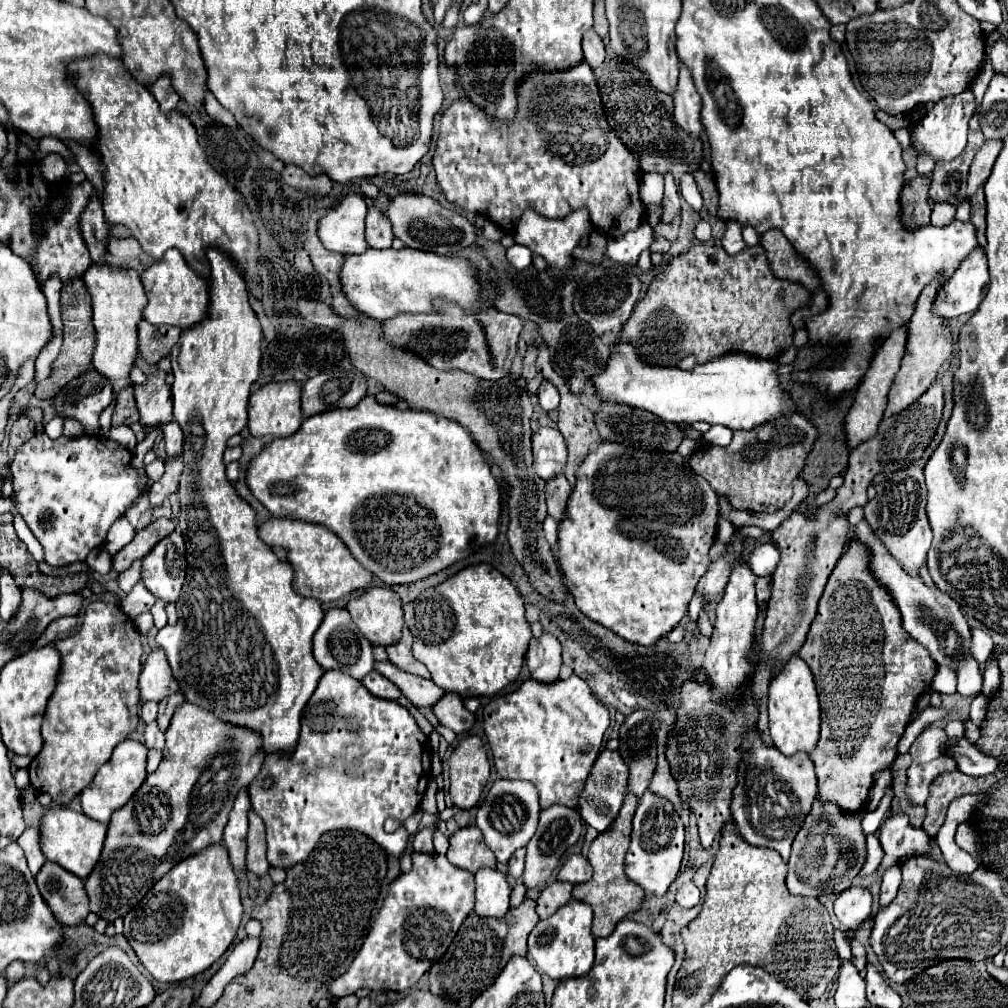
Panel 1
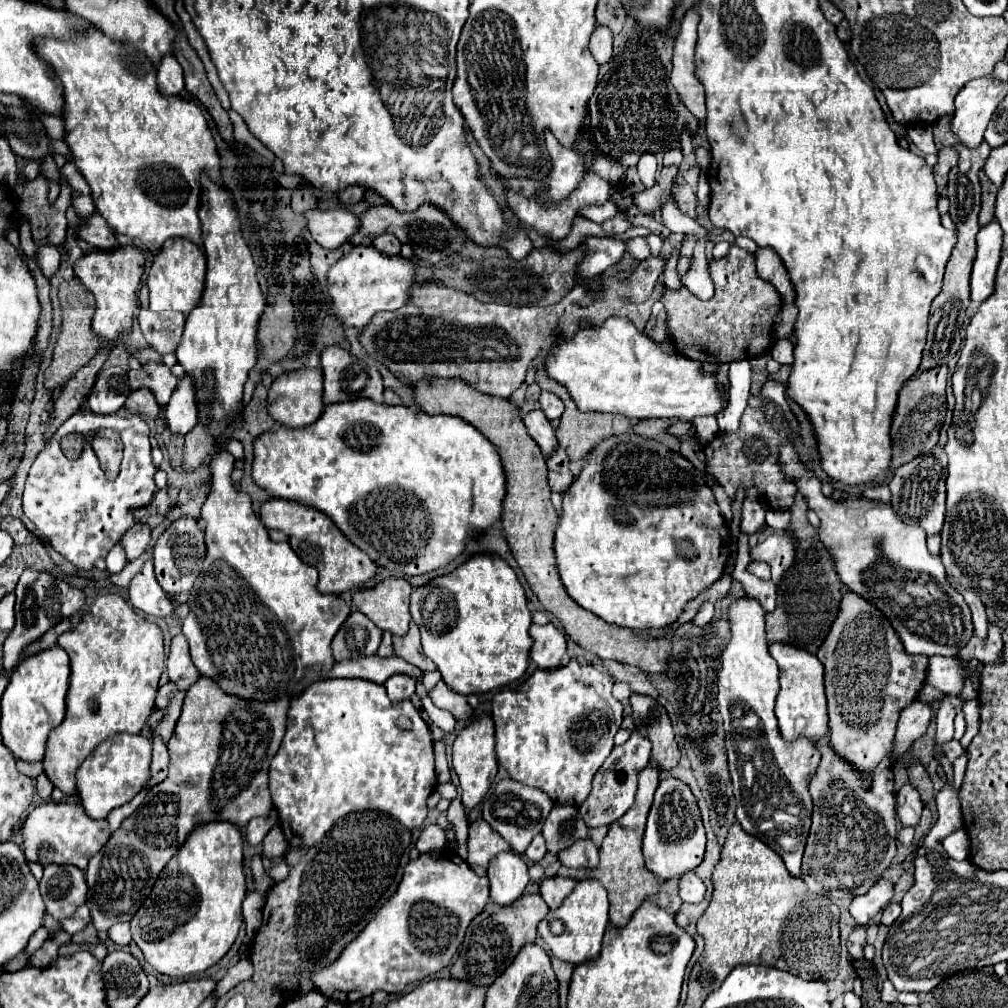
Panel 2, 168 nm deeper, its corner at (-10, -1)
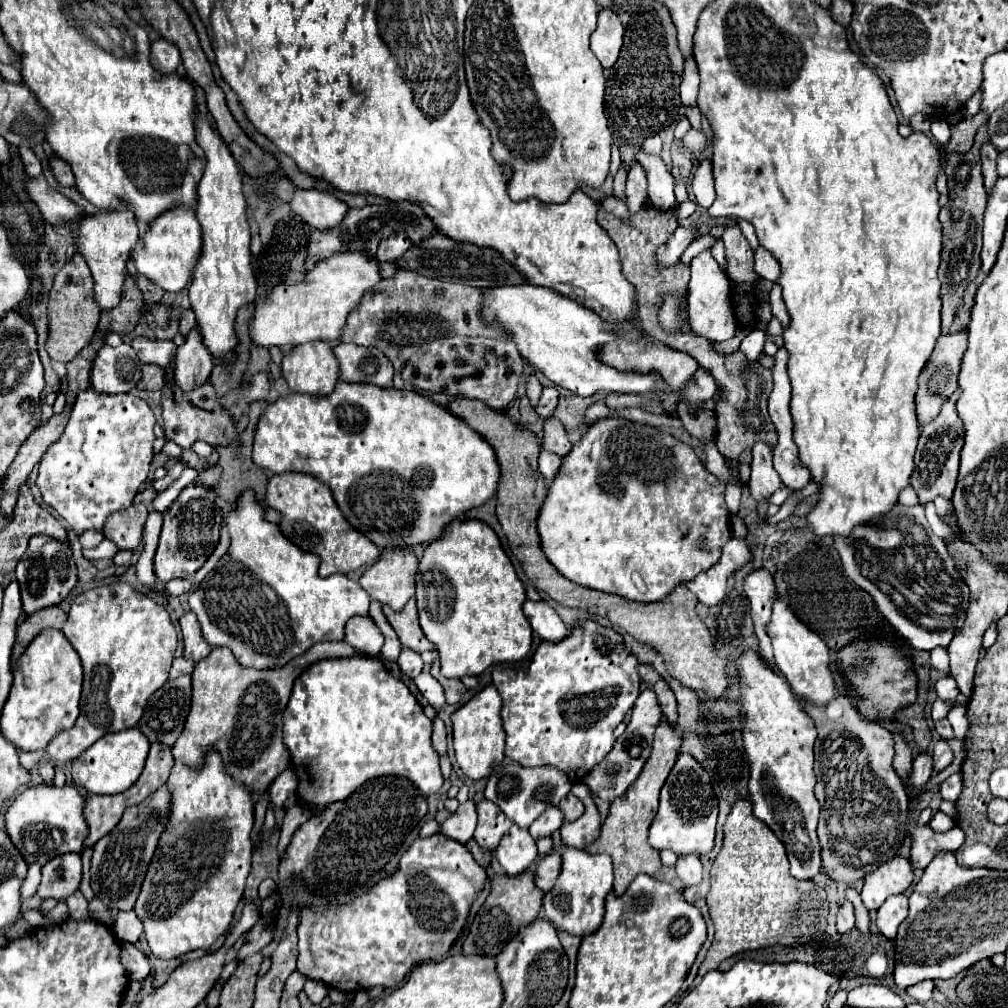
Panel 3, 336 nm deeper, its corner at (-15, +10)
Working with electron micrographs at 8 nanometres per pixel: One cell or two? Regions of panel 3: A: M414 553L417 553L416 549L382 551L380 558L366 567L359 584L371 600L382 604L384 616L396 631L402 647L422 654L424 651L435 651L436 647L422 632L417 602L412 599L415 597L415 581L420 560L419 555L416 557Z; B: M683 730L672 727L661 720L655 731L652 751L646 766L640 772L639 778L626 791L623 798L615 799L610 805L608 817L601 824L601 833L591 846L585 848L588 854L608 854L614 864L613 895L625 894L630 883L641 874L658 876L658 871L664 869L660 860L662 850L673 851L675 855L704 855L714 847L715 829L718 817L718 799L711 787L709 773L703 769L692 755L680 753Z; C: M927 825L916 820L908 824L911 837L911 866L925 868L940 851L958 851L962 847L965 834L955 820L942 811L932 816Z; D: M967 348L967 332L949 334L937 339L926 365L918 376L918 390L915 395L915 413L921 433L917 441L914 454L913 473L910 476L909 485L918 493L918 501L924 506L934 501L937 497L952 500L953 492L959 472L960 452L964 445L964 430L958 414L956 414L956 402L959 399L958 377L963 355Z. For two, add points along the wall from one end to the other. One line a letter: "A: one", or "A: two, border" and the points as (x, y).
A: two, border (411, 599), (399, 610), (393, 610), (388, 605), (382, 606)
B: two, border (680, 753), (660, 787), (657, 809), (648, 828), (648, 842), (658, 852)
C: two, border (927, 825), (936, 832), (944, 832), (955, 825)
D: two, border (958, 390), (956, 389), (942, 403), (939, 413), (921, 429)

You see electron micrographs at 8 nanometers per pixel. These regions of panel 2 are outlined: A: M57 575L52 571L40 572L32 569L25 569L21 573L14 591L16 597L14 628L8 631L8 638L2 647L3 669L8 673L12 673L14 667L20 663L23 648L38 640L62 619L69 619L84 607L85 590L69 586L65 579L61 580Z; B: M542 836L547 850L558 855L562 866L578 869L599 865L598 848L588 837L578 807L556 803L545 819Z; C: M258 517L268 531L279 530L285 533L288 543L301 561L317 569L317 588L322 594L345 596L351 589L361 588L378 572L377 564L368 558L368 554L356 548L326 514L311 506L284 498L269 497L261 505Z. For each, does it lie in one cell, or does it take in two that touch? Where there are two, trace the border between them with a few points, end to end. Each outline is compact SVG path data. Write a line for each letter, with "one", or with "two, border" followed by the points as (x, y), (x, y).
A: one
B: two, border (587, 837), (568, 845), (558, 854)
C: one

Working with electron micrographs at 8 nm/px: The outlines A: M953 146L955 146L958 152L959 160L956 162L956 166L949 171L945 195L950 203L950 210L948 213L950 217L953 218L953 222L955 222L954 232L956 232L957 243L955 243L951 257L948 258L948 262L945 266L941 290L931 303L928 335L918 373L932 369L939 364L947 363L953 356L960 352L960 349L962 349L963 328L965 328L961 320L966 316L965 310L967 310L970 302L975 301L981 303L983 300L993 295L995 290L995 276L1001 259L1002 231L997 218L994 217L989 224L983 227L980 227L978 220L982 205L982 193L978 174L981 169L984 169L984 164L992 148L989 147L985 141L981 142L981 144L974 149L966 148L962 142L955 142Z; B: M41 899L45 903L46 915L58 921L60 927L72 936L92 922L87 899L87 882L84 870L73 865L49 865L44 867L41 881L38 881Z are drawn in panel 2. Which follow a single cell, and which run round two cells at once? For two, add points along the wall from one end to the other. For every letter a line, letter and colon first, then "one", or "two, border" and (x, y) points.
A: two, border (980, 227), (976, 232), (975, 256), (969, 277), (969, 298), (971, 301)
B: two, border (85, 903), (71, 915), (58, 922)

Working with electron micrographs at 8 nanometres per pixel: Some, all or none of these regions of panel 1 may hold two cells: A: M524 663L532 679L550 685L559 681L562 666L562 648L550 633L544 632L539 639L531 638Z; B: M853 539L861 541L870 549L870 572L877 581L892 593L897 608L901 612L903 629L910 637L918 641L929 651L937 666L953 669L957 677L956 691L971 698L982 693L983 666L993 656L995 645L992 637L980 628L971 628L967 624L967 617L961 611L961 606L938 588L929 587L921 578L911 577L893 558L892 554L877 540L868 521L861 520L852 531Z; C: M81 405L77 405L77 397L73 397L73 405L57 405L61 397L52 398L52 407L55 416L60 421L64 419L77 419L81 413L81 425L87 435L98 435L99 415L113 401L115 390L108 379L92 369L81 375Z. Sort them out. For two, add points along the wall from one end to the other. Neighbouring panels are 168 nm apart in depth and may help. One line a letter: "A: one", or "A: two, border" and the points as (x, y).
A: one
B: two, border (971, 628), (969, 652), (982, 667)
C: one

